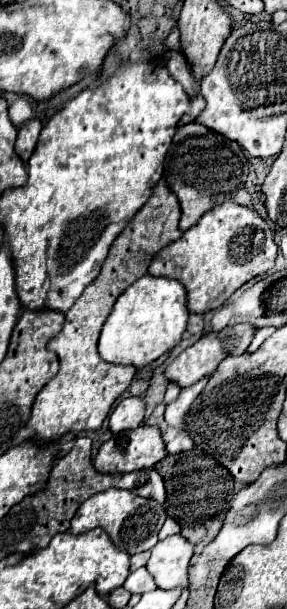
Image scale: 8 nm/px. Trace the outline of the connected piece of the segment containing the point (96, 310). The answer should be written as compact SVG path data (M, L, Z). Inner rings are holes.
M160 179L152 187L152 197L148 199L148 203L134 215L132 223L128 223L128 227L116 237L116 243L112 243L112 251L104 261L100 279L96 279L96 283L92 283L88 291L84 291L80 303L76 303L76 307L72 307L66 313L62 331L48 343L48 349L54 351L60 359L60 371L38 393L28 421L28 425L34 427L38 439L52 441L54 437L64 435L68 431L76 433L84 429L100 429L114 401L130 387L136 369L132 365L114 367L102 361L96 349L98 335L120 293L128 289L144 273L148 273L152 257L162 247L182 237L182 231L178 229L180 215L180 203L176 195L170 191L166 181Z

